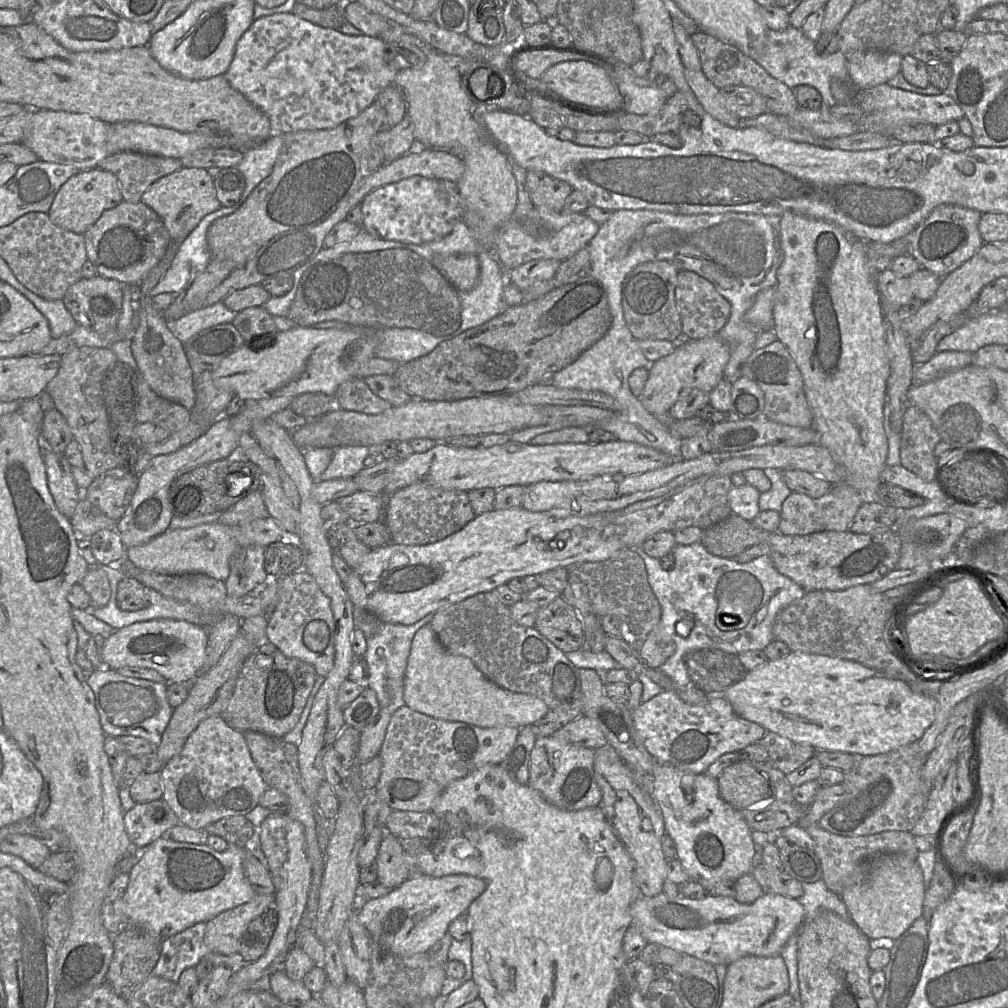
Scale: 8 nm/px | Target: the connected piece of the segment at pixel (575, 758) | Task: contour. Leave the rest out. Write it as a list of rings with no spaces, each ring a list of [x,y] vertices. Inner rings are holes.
[[[553,736],[537,738],[530,753],[528,785],[550,804],[567,811],[600,804],[601,790],[594,774],[595,750],[561,741]]]

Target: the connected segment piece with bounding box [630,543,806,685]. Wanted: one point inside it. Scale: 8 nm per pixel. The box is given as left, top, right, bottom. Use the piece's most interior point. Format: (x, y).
(707, 602)

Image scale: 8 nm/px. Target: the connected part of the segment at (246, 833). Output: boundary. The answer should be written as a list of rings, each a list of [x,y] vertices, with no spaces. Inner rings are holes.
[[[230,816],[209,824],[205,832],[223,838],[229,845],[248,847],[258,829],[245,816]]]

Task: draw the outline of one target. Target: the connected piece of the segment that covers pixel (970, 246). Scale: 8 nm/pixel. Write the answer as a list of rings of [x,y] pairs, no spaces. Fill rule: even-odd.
[[[953,204],[937,206],[913,232],[907,235],[908,255],[922,268],[944,278],[969,260],[984,244],[978,228],[981,215],[979,211]]]

